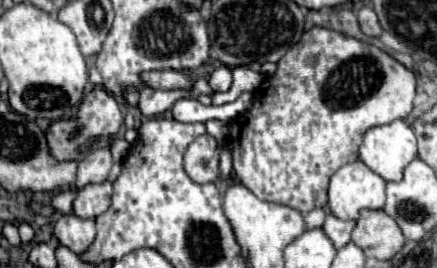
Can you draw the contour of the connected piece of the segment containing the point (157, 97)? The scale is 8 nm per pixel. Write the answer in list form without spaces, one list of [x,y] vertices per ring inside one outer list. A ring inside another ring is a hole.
[[[198,78],[190,90],[152,90],[152,88],[144,88],[140,92],[138,106],[140,106],[144,116],[160,116],[176,100],[180,100],[180,98],[198,98],[202,92],[212,94],[212,90],[210,90],[210,86],[204,78]]]

